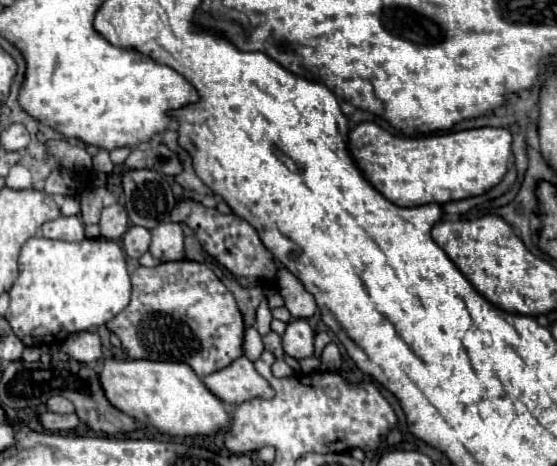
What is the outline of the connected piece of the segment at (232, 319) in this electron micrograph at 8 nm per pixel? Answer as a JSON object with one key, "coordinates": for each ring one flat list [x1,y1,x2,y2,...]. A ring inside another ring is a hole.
{"coordinates":[[171,261,159,263,157,267,137,267,131,271,131,303,111,321,107,329,121,339,121,347,129,359,149,359,149,361,175,361,187,363,195,369,199,377,207,377,243,355,243,335,245,325,241,311,235,303,231,291,219,281,219,277,203,263,195,261]]}

